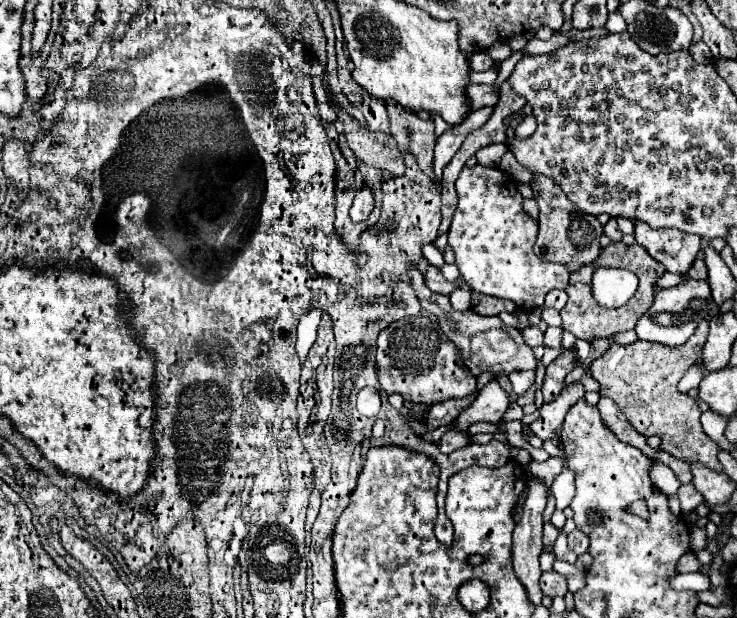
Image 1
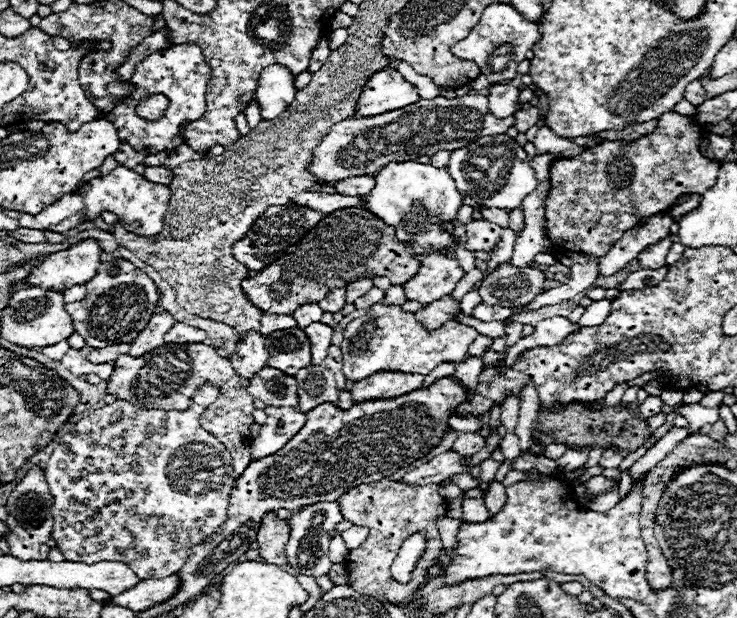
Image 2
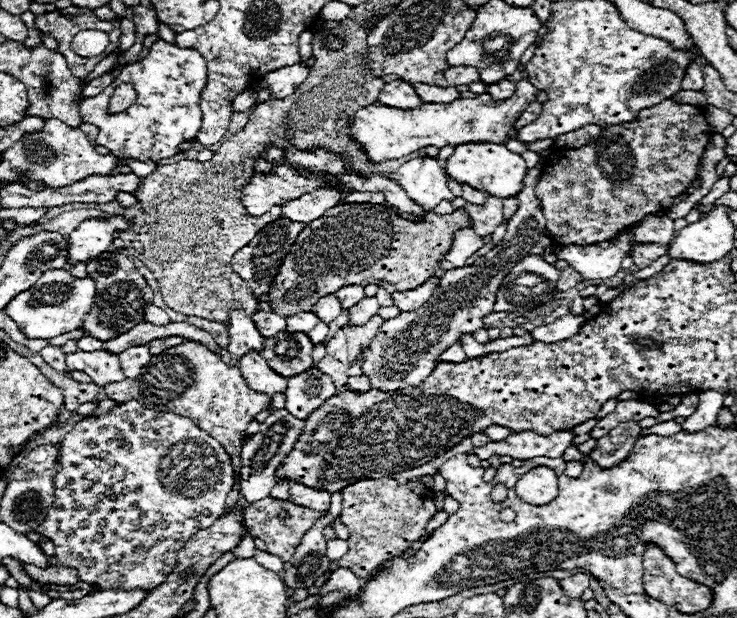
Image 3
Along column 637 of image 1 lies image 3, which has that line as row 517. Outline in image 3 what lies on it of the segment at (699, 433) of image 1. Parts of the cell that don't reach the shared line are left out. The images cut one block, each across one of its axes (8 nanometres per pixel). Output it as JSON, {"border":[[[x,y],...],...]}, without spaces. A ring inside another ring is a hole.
{"border":[[[392,478],[358,480],[342,490],[342,522],[350,530],[350,550],[336,560],[338,566],[350,568],[360,578],[370,574],[386,560],[400,556],[408,546],[424,536],[424,526],[436,512],[432,504],[432,490],[418,482],[418,490],[412,484],[398,484]]]}

